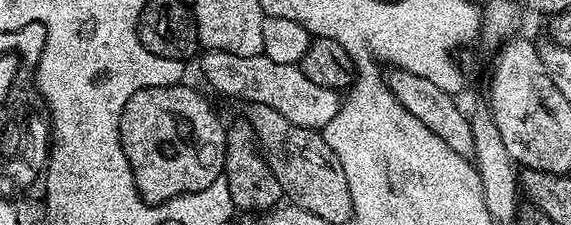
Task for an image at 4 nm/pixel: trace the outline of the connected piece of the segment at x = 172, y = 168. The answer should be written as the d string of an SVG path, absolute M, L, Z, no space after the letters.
M187 83L171 84L168 88L143 88L126 102L122 113L122 141L126 162L134 174L138 194L147 204L163 204L176 196L201 192L217 180L224 171L226 158L225 121L220 121L212 104L200 92L187 88Z

